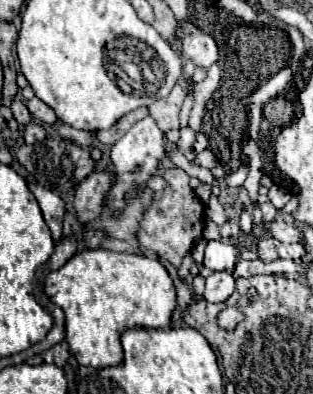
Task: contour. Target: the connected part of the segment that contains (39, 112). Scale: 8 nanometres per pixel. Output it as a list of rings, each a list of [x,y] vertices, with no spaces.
[[[33,97],[31,101],[27,101],[27,109],[31,111],[33,119],[35,119],[35,121],[39,121],[39,123],[53,125],[53,123],[57,121],[57,117],[55,117],[53,109],[49,109],[49,107],[47,107],[41,99],[37,99],[37,97]]]

